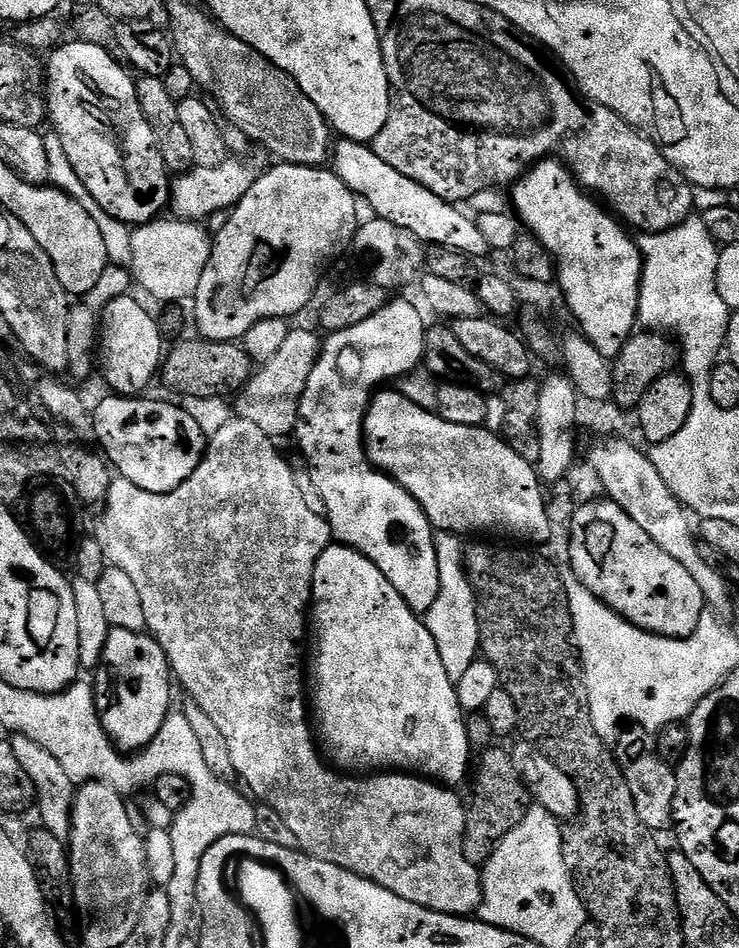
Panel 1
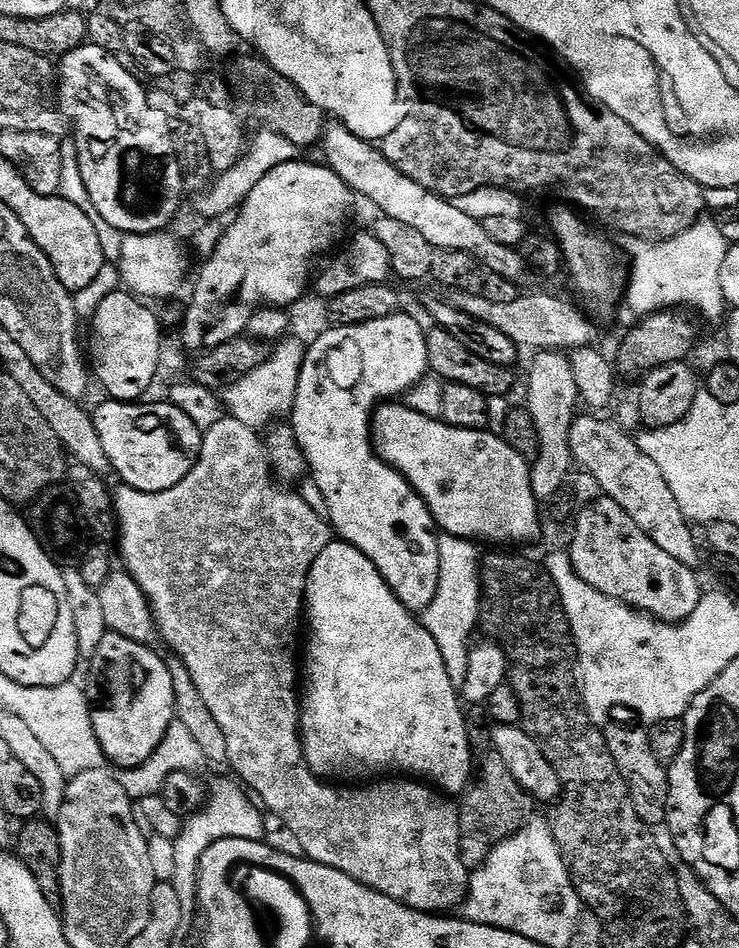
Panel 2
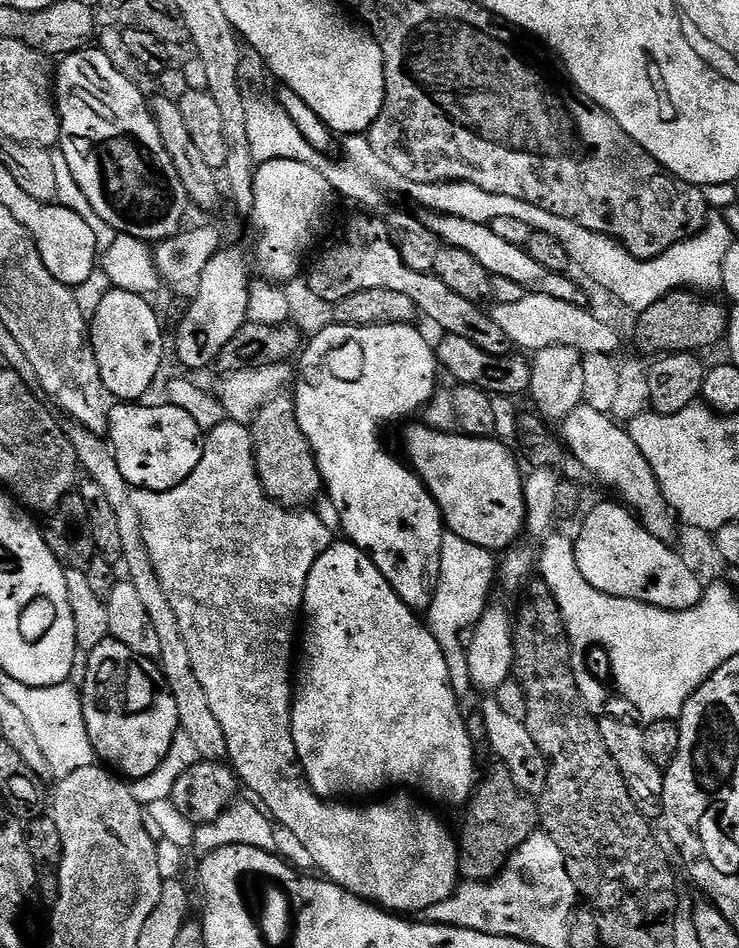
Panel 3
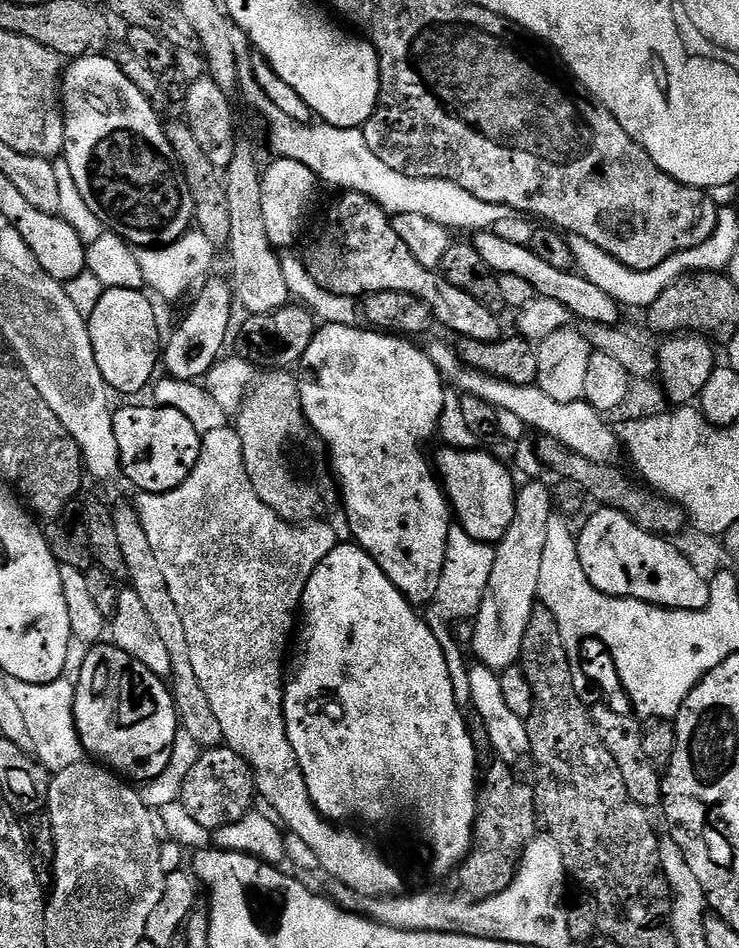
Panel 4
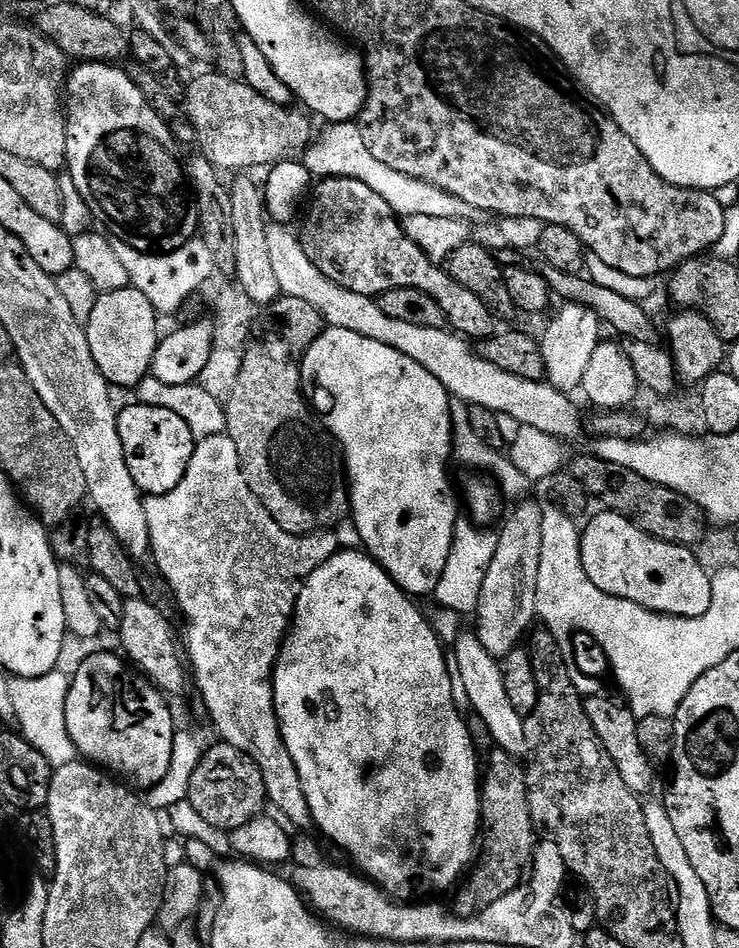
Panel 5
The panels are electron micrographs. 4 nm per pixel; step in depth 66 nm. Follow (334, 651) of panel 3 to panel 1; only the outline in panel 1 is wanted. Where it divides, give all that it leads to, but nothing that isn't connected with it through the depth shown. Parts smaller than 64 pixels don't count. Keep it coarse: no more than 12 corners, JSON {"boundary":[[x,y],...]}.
{"boundary":[[351,546],[314,566],[310,708],[337,769],[460,786],[425,621]]}

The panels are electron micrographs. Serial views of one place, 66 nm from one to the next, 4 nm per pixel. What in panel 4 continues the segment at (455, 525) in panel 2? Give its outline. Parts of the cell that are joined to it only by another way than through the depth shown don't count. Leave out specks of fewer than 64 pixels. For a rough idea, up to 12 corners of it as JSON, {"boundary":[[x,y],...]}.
{"boundary":[[441,447],[434,468],[466,534],[495,546],[517,477],[476,448]]}

